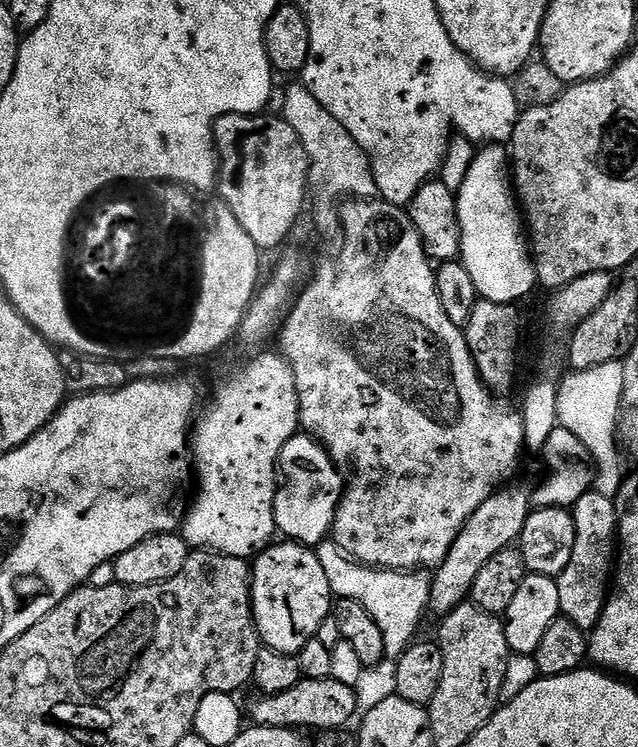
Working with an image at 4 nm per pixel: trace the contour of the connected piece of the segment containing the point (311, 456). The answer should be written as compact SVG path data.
M297 434L293 436L291 444L284 447L282 476L274 502L277 529L285 532L289 541L297 544L319 546L325 543L329 539L346 483L336 463L317 440L307 434Z

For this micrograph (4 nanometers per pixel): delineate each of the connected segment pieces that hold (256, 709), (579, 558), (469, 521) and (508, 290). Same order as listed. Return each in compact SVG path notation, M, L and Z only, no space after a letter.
M301 679L298 686L286 690L277 696L259 697L260 701L252 708L250 720L253 725L265 724L271 728L320 728L319 730L344 730L356 716L356 688L346 686L337 680L306 680Z
M588 491L578 498L575 505L570 508L574 518L574 555L566 570L555 577L558 586L558 602L560 603L560 614L563 619L574 622L586 634L591 633L593 628L598 626L602 618L602 610L606 606L610 595L610 585L614 580L614 565L618 560L618 514L616 513L615 499L606 494L598 494L596 491Z
M504 486L493 492L490 498L486 498L486 502L482 502L482 506L478 506L478 510L474 510L474 514L470 514L470 518L466 518L466 526L462 526L458 538L454 538L450 554L446 554L444 561L431 573L432 585L428 607L433 613L437 612L437 617L443 618L453 612L459 604L465 603L472 595L474 578L478 578L478 570L482 570L482 566L486 566L486 562L490 562L490 558L494 558L498 550L513 547L519 541L530 511L530 492L528 488L508 487L512 486Z
M484 146L475 153L473 164L462 182L460 191L456 193L458 206L458 222L462 226L462 250L460 260L470 270L470 278L474 278L477 297L498 302L499 304L515 305L516 300L528 296L532 287L537 287L536 265L532 263L529 241L526 239L526 224L510 183L510 152L504 146Z

